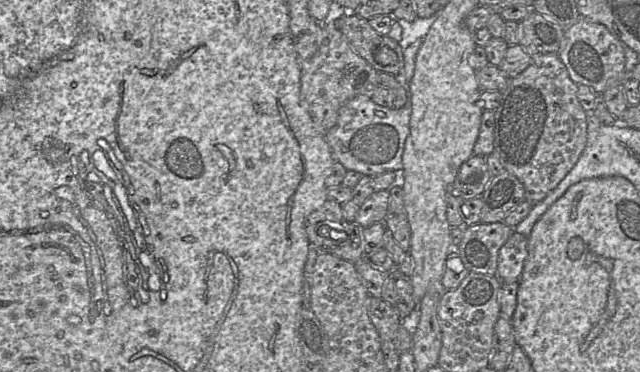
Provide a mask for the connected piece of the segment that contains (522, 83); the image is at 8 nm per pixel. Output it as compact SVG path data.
M557 53L539 54L531 57L531 64L519 75L511 78L508 86L502 92L500 105L495 110L495 136L493 154L498 157L505 170L513 174L523 184L525 189L525 200L533 205L542 201L562 181L562 179L569 173L569 171L578 161L587 142L587 115L589 115L589 113L586 113L586 111L583 110L582 106L580 105L577 97L578 85L575 84L570 78L566 66L561 61Z

